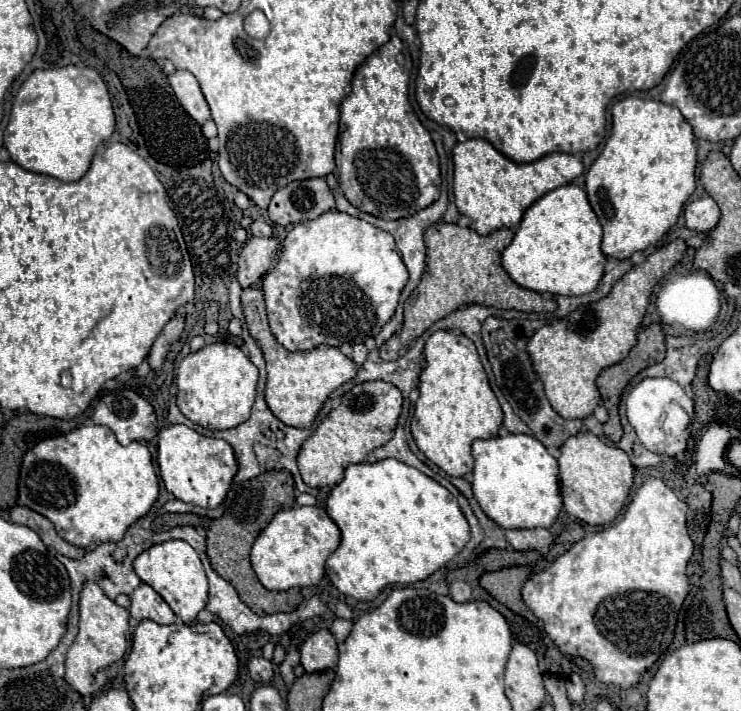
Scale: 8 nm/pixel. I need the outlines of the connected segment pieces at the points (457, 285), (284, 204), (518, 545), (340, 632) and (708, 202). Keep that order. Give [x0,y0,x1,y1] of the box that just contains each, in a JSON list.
[[381,222,557,360],[267,178,335,226],[505,528,553,550],[331,618,353,642],[685,196,719,232]]

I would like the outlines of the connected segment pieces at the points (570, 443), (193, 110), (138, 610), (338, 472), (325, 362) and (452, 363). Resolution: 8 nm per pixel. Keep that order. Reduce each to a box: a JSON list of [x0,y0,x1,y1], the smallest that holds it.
[[559,432,657,526],[169,70,211,124],[129,584,177,624],[297,380,401,488],[241,288,357,428],[411,330,503,476]]

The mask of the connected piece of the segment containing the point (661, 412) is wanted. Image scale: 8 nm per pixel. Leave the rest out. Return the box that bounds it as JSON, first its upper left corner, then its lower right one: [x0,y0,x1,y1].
[627,378,693,456]

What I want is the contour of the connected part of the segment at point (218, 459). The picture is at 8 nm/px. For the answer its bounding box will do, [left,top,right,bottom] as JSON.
[157,426,237,508]

